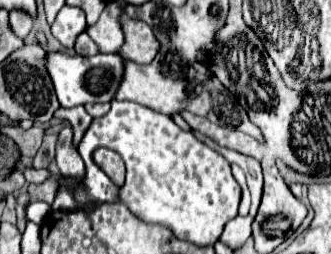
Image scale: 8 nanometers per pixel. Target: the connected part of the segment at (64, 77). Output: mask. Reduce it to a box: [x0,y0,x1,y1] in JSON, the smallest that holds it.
[46,53,128,107]

